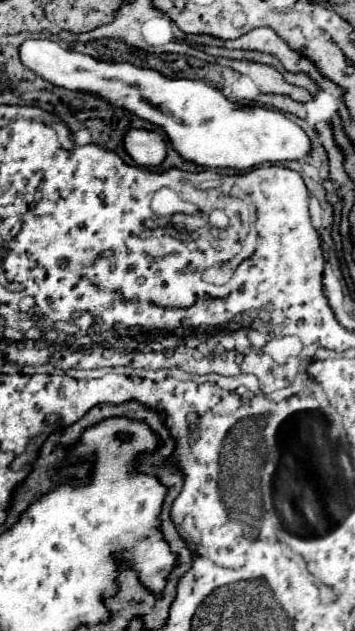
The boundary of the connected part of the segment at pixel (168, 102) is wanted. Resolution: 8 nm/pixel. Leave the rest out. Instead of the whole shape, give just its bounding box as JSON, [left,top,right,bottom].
[19,39,311,169]

